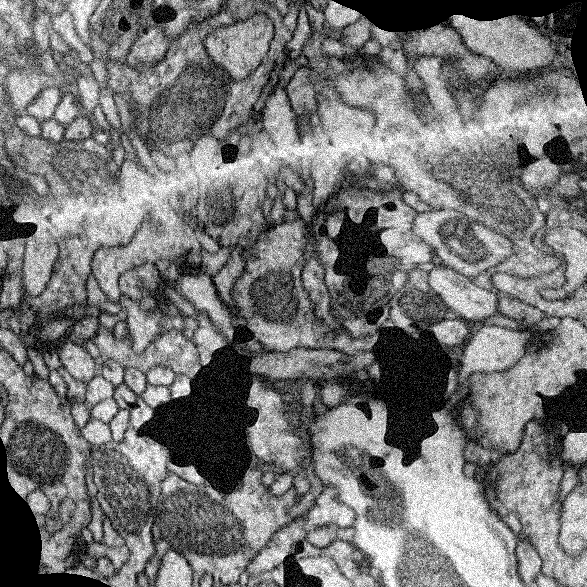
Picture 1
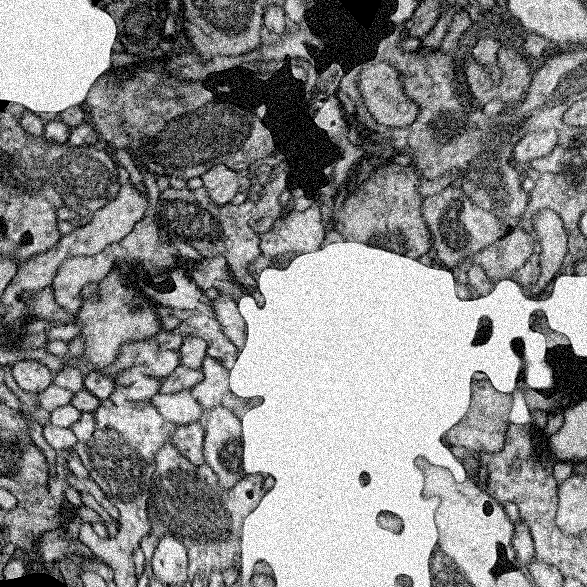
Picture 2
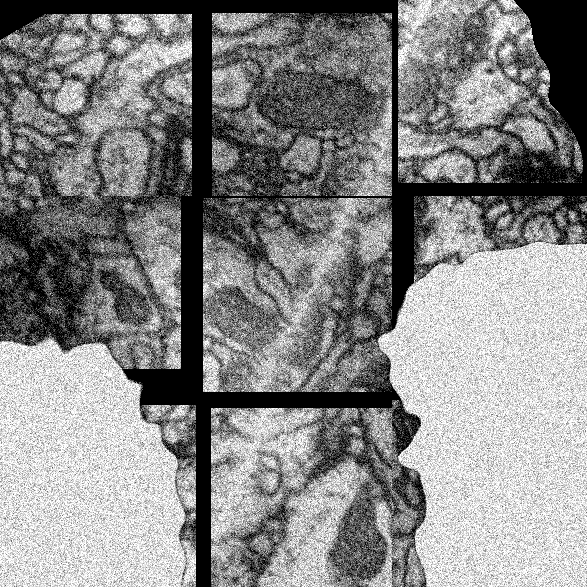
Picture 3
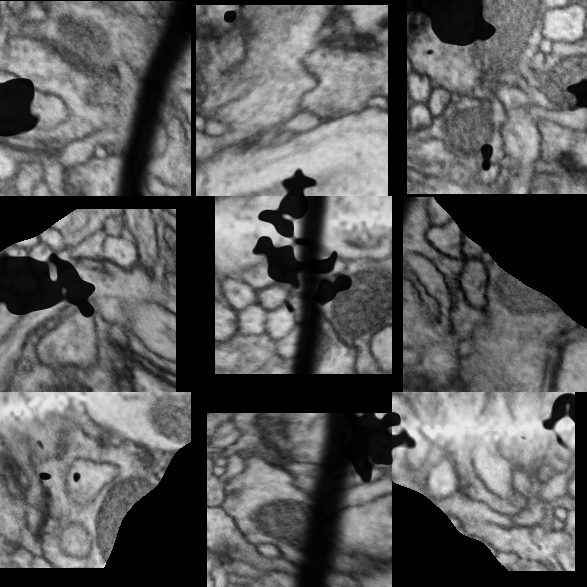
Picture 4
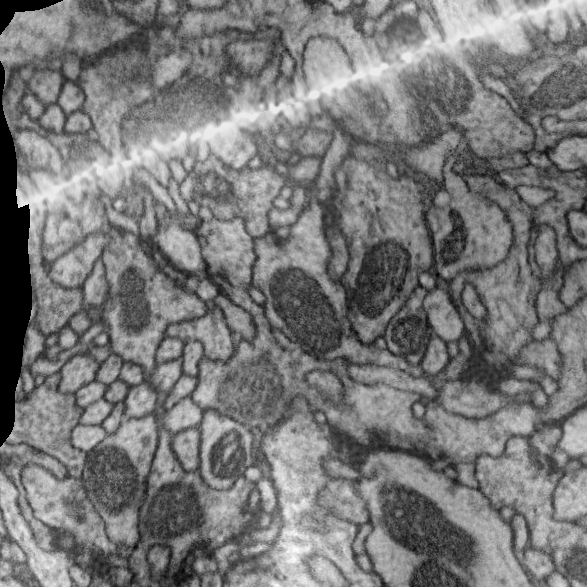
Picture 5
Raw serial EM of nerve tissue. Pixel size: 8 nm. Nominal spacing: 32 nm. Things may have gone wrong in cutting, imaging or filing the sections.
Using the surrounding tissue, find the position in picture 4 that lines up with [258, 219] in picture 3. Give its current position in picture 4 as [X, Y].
[243, 456]

